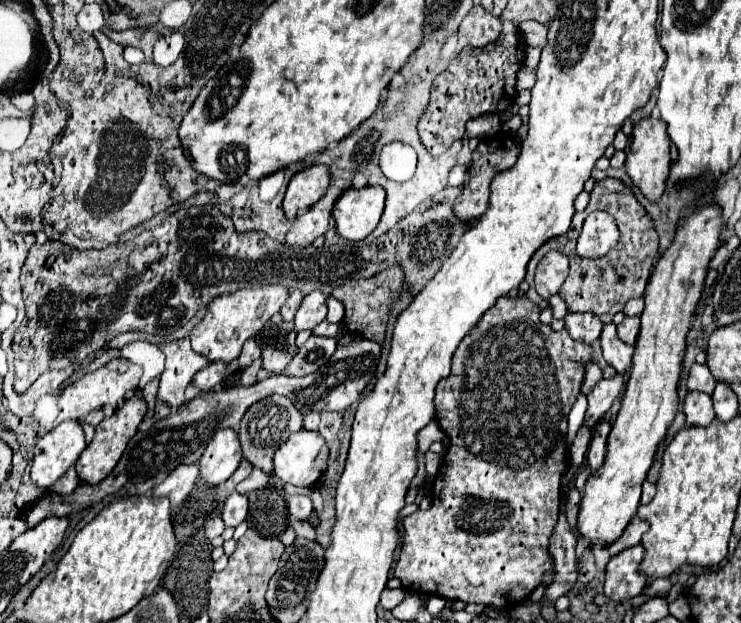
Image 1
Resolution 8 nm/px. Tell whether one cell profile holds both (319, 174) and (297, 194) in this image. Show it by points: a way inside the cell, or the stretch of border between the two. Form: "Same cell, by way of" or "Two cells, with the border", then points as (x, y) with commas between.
Same cell, by way of (305, 186)

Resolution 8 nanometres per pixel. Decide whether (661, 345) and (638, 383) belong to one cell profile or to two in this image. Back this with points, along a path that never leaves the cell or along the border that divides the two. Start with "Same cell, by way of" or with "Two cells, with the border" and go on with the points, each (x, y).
Same cell, by way of (651, 380)

